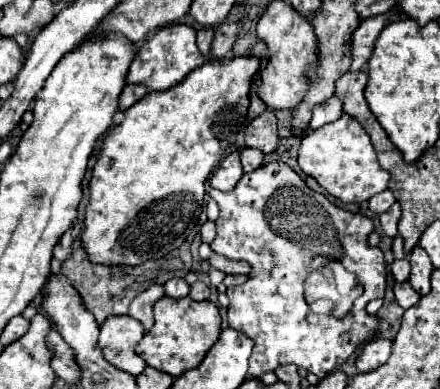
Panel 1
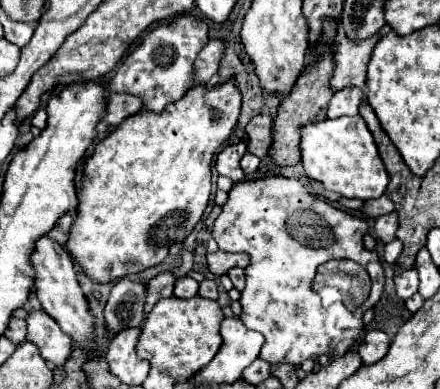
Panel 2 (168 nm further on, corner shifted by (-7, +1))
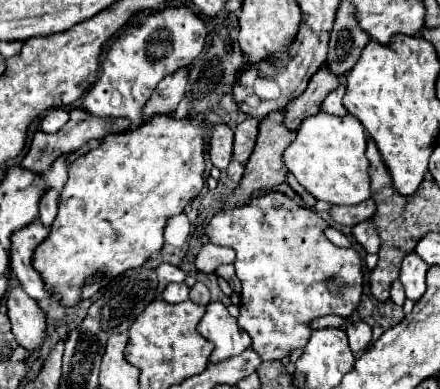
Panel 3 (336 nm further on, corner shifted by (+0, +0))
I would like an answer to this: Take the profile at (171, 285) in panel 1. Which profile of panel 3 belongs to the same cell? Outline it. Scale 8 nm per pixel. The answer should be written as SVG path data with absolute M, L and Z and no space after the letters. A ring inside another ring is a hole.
M181 282L181 284L169 284L169 286L163 290L163 294L161 294L161 298L163 298L165 302L169 302L169 304L183 302L183 300L187 300L187 296L189 296L189 288L187 288L185 282Z

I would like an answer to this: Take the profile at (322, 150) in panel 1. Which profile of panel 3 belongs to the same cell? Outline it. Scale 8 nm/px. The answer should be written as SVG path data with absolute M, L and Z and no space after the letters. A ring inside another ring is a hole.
M317 112L315 116L309 116L301 122L295 140L283 152L283 164L297 178L297 182L317 200L325 200L331 204L359 204L371 196L369 160L365 158L365 148L367 148L367 132L357 118L349 114L339 118L325 112Z

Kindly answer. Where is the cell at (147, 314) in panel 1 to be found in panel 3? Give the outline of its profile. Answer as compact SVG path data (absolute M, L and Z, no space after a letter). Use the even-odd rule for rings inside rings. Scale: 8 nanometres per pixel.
M161 264L157 268L157 276L159 276L159 292L163 292L163 288L171 282L183 282L185 280L185 272L173 264Z

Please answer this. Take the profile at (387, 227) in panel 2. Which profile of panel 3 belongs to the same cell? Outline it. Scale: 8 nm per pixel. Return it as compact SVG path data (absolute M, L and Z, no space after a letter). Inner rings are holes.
M365 220L361 224L355 224L353 230L351 230L351 234L365 248L365 252L377 254L379 246L381 246L381 240L379 240L379 234L377 234L377 230L375 230L375 226L373 226L371 220Z

